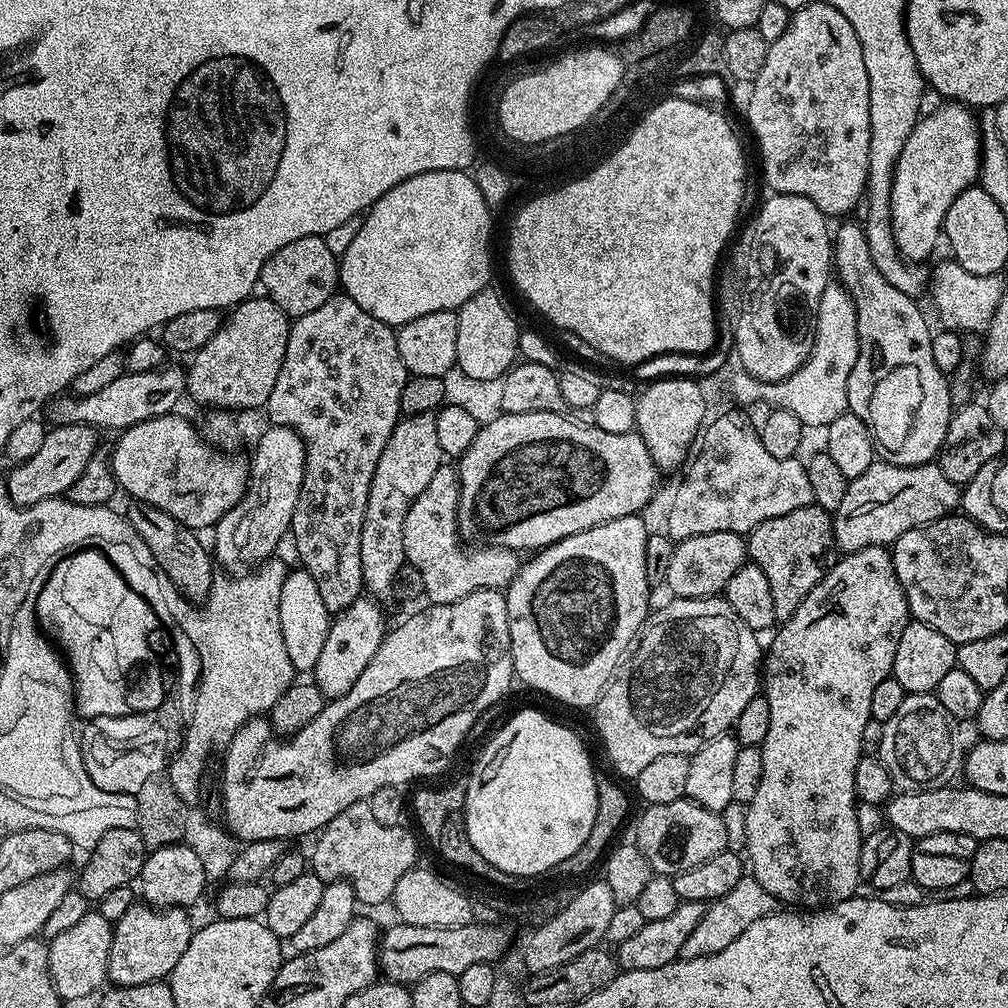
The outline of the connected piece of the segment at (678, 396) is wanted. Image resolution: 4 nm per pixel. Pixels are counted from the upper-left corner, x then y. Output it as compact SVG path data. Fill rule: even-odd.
M665 377L655 381L651 381L647 388L640 396L636 398L636 423L635 429L640 437L647 444L647 448L651 452L652 460L659 469L670 470L681 466L687 461L689 448L693 442L699 437L706 419L706 398L704 392L693 377Z

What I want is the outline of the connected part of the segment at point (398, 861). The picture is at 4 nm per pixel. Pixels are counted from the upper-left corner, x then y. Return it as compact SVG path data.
M367 800L354 802L354 806L346 806L342 814L321 828L315 837L316 845L310 852L310 870L318 878L322 878L325 884L332 884L336 880L344 880L354 890L357 901L364 904L387 905L394 894L394 886L398 886L398 878L406 874L410 869L417 867L416 840L407 832L404 826L382 826L374 818L374 810L370 810Z

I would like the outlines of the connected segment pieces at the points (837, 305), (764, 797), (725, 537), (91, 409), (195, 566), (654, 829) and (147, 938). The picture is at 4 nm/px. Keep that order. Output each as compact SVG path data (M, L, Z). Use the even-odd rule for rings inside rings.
M829 282L822 290L822 302L818 302L816 337L810 354L794 374L777 384L767 384L743 370L737 371L732 380L732 396L740 404L756 404L765 400L772 408L781 408L809 429L823 429L834 418L848 411L848 383L850 370L858 362L858 318L855 302L839 282ZM812 427L812 428L811 428Z
M871 544L857 552L850 552L839 557L835 563L825 571L824 576L802 598L802 606L794 610L794 614L788 620L783 621L775 629L776 637L772 645L767 645L766 655L762 660L762 694L770 702L770 731L766 733L763 744L760 745L762 754L762 783L758 786L758 794L746 806L746 864L750 874L758 882L758 886L765 888L781 905L795 906L800 910L815 910L851 900L857 895L856 887L861 887L860 878L860 846L862 834L858 830L858 814L856 813L857 799L854 790L854 770L858 766L861 755L864 752L862 742L862 730L866 730L866 722L872 719L870 714L870 697L878 682L882 682L887 676L891 676L894 666L894 654L898 651L898 638L902 638L902 630L910 622L910 613L906 594L894 574L894 562L892 553L887 547L879 544Z
M741 533L694 534L694 538L679 541L674 554L670 554L670 567L666 570L664 584L672 591L673 597L705 600L708 596L720 596L730 578L734 578L746 563L749 563L748 545Z
M183 367L155 368L145 372L125 371L123 376L114 378L110 386L97 390L95 394L78 396L75 394L61 394L51 401L47 409L47 419L53 425L58 424L88 424L97 430L116 428L123 430L134 426L138 422L146 422L150 418L169 415L172 408L186 396L186 372Z
M132 502L129 505L126 515L130 526L134 526L134 530L142 538L142 542L146 542L150 554L154 554L154 562L163 570L165 581L177 593L180 591L185 596L183 598L185 601L207 601L209 594L212 593L214 556L209 549L208 552L204 549L203 542L196 537L199 535L193 529L182 526L182 522L170 518L170 514L166 514L166 510L158 510L158 506L139 502Z
M687 798L678 802L650 804L643 810L645 812L636 824L634 843L642 850L646 862L650 862L657 876L673 877L686 870L694 870L694 866L702 866L702 862L727 849L726 822L721 813L706 810Z
M133 902L122 918L114 921L108 980L118 988L133 988L143 984L155 984L171 977L178 958L186 954L194 924L188 921L189 913L183 908L153 908L150 904Z

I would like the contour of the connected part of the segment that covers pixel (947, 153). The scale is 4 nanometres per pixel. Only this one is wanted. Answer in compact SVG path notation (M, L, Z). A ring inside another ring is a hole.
M955 102L941 103L941 108L936 108L932 113L921 115L916 121L914 130L910 134L910 138L906 138L906 146L902 146L902 154L896 163L896 173L892 179L892 197L890 198L890 206L892 207L892 237L896 243L896 248L900 251L901 256L909 262L924 262L928 255L936 248L936 243L941 243L942 229L944 219L946 218L946 210L950 210L950 202L954 202L954 198L958 198L958 194L962 194L962 190L973 187L977 183L980 174L981 164L981 141L980 126L977 117L974 115L973 109Z

